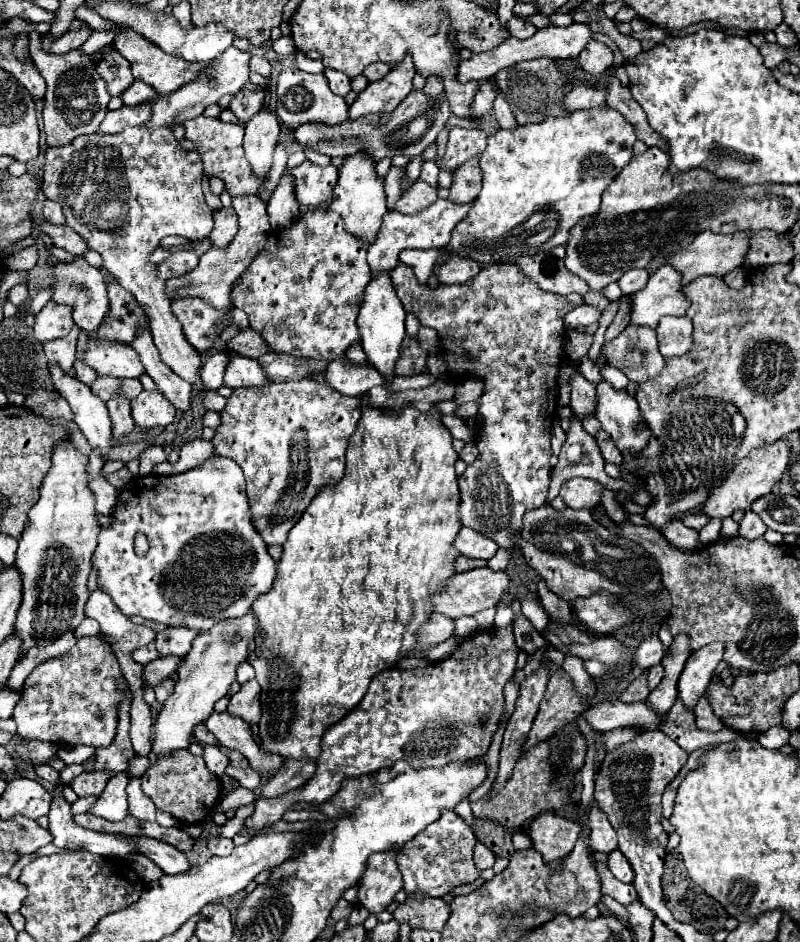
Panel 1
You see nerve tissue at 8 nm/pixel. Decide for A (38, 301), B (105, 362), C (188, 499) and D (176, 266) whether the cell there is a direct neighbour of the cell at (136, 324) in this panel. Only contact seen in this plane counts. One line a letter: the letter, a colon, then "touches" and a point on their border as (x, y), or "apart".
A: apart
B: touches (109, 341)
C: apart
D: apart

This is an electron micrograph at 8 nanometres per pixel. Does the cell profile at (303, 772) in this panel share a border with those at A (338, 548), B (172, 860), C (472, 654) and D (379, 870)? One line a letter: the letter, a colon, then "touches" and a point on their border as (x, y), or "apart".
A: touches (301, 758)
B: apart
C: touches (294, 789)
D: apart

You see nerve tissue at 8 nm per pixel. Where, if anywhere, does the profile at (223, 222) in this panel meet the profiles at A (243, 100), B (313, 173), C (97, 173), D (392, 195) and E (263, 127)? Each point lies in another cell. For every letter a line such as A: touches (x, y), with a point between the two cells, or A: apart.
A: apart
B: apart
C: touches (213, 223)
D: apart
E: apart

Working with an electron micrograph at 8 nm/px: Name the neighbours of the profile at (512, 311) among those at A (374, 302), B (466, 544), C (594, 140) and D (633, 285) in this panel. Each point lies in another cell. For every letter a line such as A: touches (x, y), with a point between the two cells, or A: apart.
A: touches (396, 293)
B: touches (482, 534)
C: touches (498, 262)
D: apart

